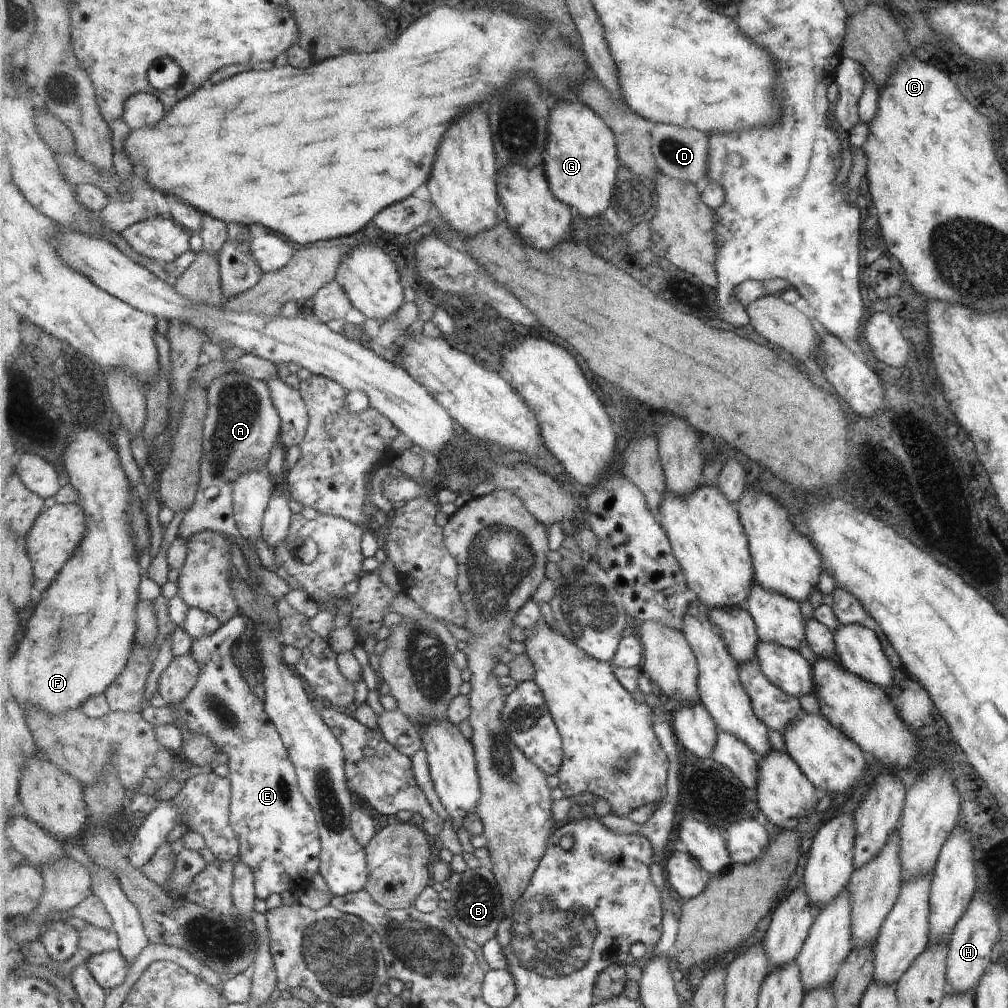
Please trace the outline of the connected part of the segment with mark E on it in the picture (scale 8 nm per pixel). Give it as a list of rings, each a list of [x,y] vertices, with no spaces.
[[[244,615],[234,617],[222,624],[221,628],[209,636],[195,639],[193,658],[201,664],[199,680],[187,700],[179,706],[165,705],[161,708],[148,705],[142,716],[154,726],[177,726],[191,730],[192,734],[205,734],[213,742],[216,749],[228,757],[228,778],[232,785],[230,806],[230,822],[240,841],[240,860],[253,868],[255,876],[256,898],[267,900],[271,894],[283,894],[286,890],[313,886],[315,874],[320,874],[322,860],[322,837],[320,836],[318,818],[306,797],[303,796],[298,782],[298,773],[290,753],[279,735],[276,725],[266,714],[264,702],[253,694],[249,684],[241,674],[241,670],[233,656],[233,644],[249,630],[249,619]]]

